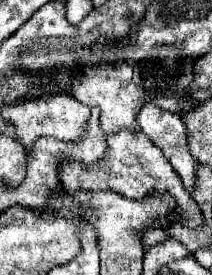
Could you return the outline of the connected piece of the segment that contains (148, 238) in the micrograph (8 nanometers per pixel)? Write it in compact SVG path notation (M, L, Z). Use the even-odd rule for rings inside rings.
M156 228L148 230L148 232L144 234L144 238L142 238L144 252L148 252L148 248L152 248L152 244L160 244L160 242L164 242L164 240L168 240L168 238L170 238L170 236L168 236L164 230L156 230Z

